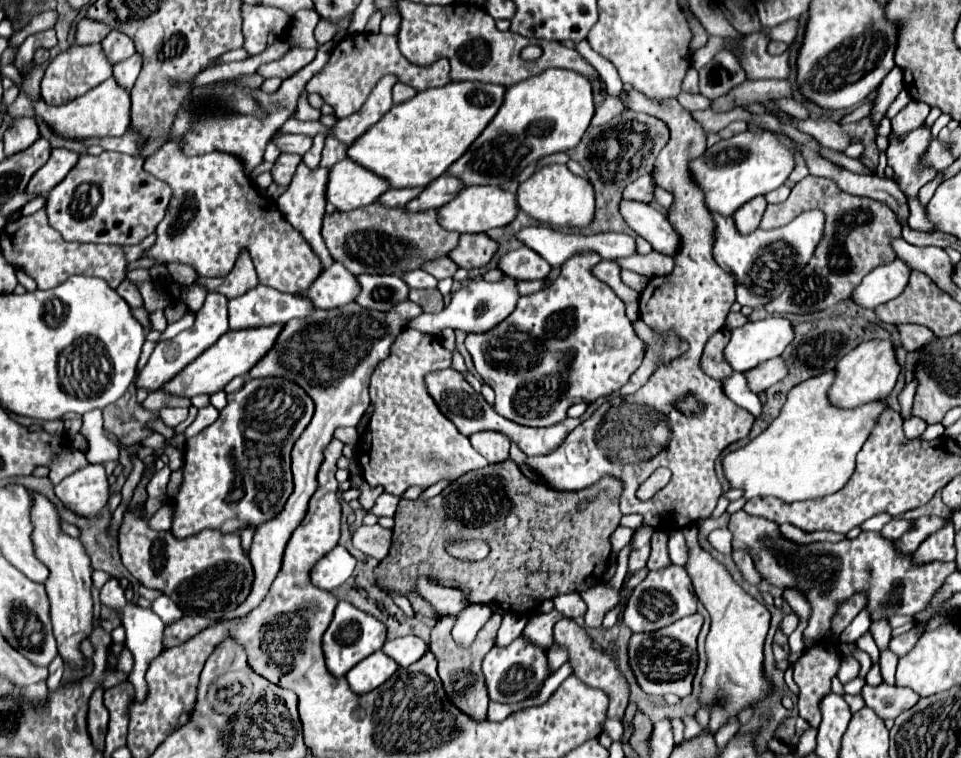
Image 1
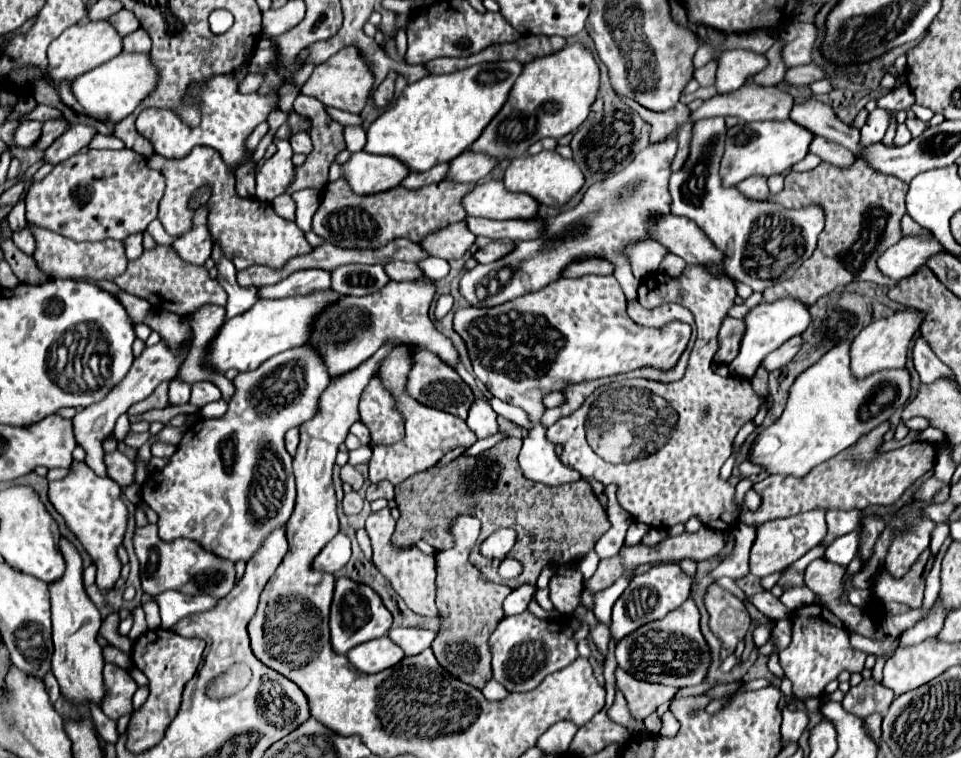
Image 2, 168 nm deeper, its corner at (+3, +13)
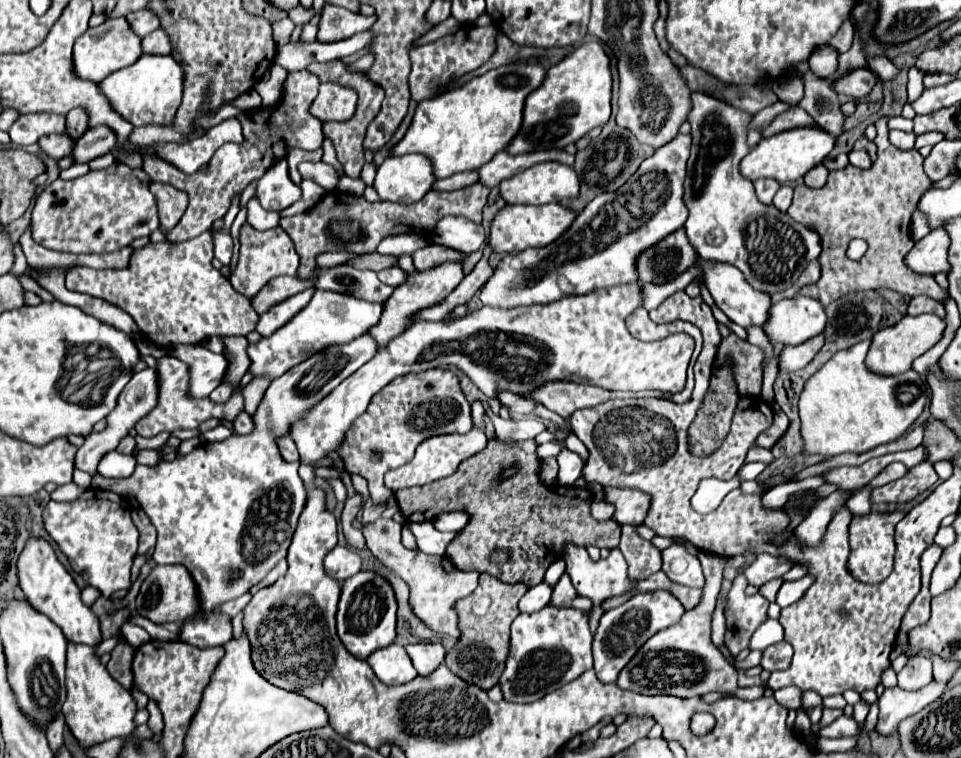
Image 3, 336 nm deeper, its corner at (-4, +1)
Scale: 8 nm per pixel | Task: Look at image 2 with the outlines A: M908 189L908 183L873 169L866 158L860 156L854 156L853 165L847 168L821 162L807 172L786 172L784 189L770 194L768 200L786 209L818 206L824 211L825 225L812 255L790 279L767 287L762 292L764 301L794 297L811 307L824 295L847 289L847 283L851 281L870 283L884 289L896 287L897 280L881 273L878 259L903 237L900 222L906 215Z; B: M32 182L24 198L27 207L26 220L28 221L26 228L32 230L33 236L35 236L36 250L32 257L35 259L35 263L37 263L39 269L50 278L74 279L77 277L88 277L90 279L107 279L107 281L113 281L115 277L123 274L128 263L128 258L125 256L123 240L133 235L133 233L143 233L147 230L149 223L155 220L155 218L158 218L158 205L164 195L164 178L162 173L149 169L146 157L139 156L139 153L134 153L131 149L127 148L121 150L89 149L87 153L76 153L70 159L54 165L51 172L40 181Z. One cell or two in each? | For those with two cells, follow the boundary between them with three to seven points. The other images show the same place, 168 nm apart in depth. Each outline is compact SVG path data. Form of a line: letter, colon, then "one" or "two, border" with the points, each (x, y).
A: one
B: two, border (28, 223), (54, 230), (77, 241), (114, 239), (122, 242)

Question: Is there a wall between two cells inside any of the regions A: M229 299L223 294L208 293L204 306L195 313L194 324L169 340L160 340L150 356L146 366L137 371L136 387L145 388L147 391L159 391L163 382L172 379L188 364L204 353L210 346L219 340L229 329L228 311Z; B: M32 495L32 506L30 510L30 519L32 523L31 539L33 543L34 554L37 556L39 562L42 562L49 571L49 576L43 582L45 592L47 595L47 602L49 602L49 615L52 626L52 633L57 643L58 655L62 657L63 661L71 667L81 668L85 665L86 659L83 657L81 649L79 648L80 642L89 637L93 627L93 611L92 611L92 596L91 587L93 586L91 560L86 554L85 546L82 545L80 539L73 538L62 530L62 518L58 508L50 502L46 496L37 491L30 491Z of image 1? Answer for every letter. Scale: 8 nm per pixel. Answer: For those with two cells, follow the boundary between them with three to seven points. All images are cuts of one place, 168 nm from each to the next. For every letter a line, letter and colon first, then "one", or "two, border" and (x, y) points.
A: one
B: one

